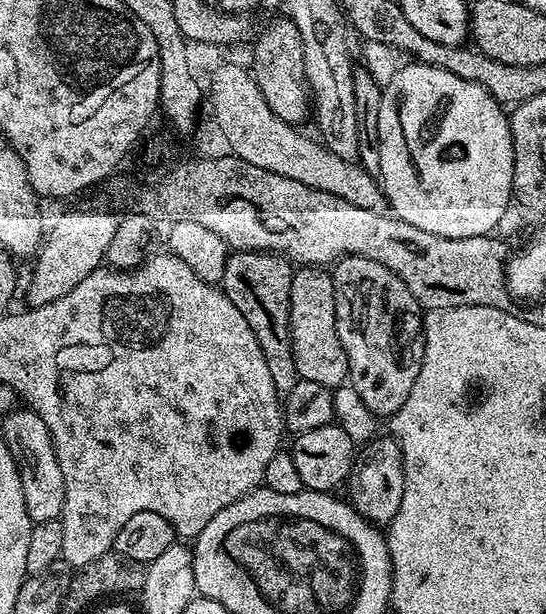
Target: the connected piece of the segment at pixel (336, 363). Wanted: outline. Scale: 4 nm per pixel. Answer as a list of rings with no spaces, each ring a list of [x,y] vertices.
[[[300,267],[293,272],[290,283],[290,327],[288,335],[299,380],[322,383],[335,390],[348,379],[346,351],[338,339],[334,311],[334,283],[331,272],[320,267]]]

